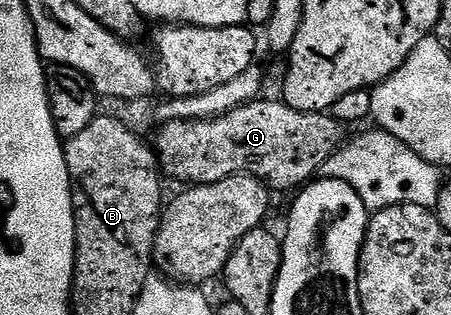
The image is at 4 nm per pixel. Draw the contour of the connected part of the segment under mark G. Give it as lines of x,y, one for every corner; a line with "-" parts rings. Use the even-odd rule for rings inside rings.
258,97
251,103
244,103
235,109
231,109
226,115
218,115
207,119
171,119
160,124
161,128
157,131
157,143
155,142
155,154
159,160
159,167
166,176
170,175
173,179
178,179
181,185
200,185
202,183
218,183
232,175
253,175
256,179
260,179
262,183
270,188
278,187
281,191
292,192
294,189
300,189
310,182
320,172
321,166
327,161
327,157
331,157
342,146
341,139
342,124
333,118
332,114
322,113
320,111
300,111
299,109
291,109
283,101
272,103
266,97

